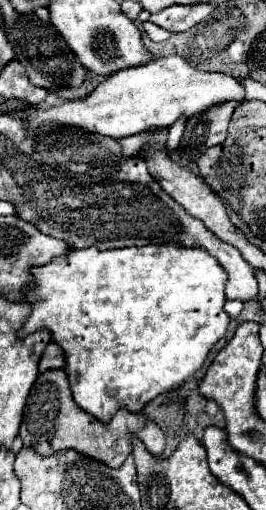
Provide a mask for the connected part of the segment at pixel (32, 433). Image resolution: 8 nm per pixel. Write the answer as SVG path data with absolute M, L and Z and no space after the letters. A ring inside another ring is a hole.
M48 370L46 374L40 374L30 390L26 408L24 408L24 418L20 426L20 436L24 440L24 446L34 446L40 454L54 454L64 448L74 448L86 456L92 456L112 468L122 466L126 456L130 454L130 434L136 434L146 448L156 456L162 454L166 440L160 430L160 426L150 420L142 412L130 412L126 408L120 408L110 422L98 422L92 414L82 412L82 408L74 402L66 370Z

